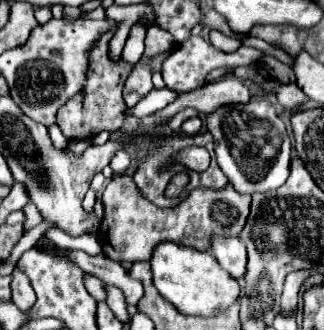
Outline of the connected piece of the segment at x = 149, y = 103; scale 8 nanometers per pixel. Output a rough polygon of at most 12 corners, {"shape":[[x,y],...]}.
{"shape":[[153,88],[127,116],[149,116],[175,98],[169,88]]}

